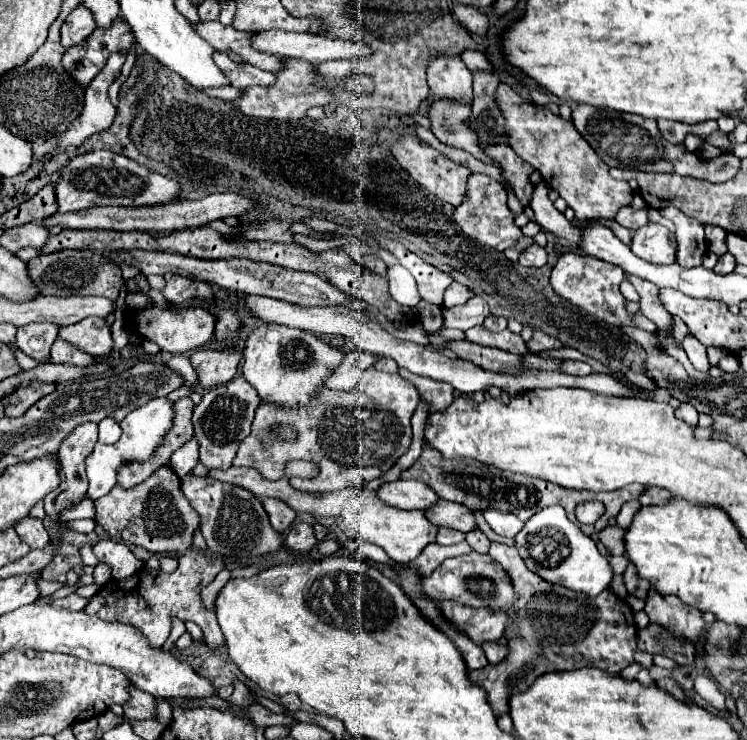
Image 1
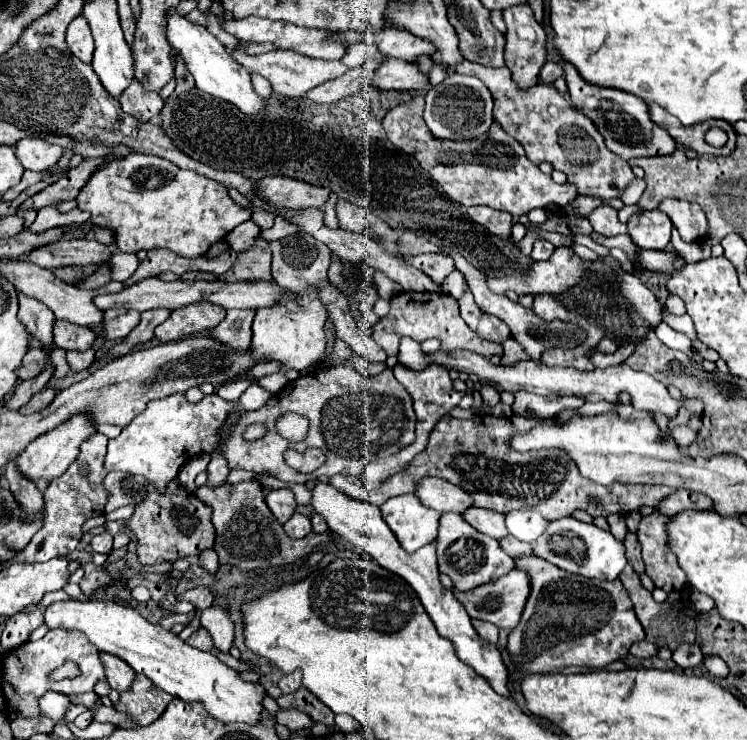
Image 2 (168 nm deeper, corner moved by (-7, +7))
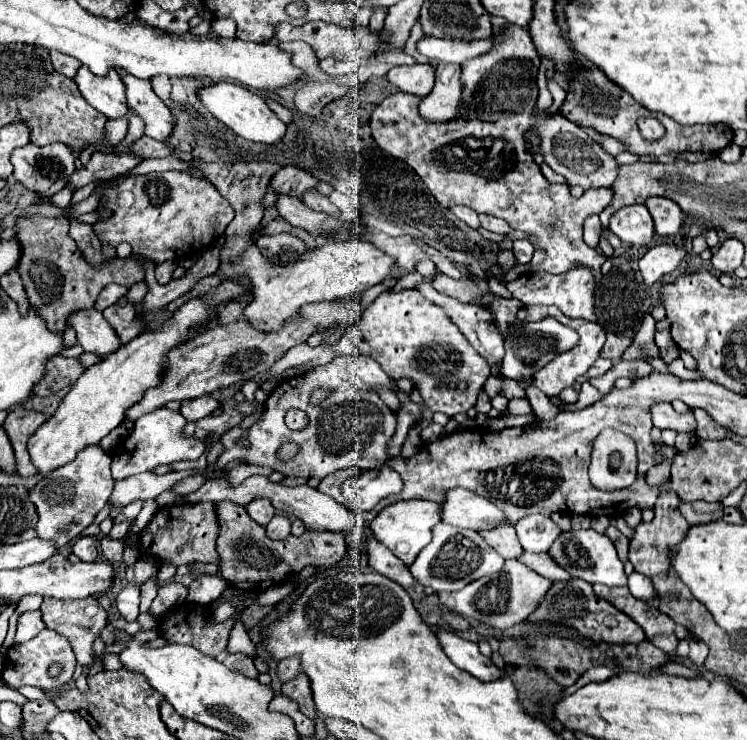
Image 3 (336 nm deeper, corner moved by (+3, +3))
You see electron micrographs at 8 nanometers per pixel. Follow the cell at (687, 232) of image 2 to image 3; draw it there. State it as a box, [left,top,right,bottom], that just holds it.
[645,198,683,238]

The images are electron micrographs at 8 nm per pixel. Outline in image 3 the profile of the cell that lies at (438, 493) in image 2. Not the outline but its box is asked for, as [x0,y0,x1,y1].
[441,488,503,530]

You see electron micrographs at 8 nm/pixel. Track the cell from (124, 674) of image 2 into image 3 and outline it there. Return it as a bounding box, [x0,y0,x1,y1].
[41,596,123,670]

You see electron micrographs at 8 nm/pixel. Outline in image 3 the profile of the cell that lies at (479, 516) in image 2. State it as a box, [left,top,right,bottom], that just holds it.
[479,524,521,558]

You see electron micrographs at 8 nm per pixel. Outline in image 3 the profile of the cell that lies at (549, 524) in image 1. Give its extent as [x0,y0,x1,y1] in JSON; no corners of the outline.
[547,530,627,586]

